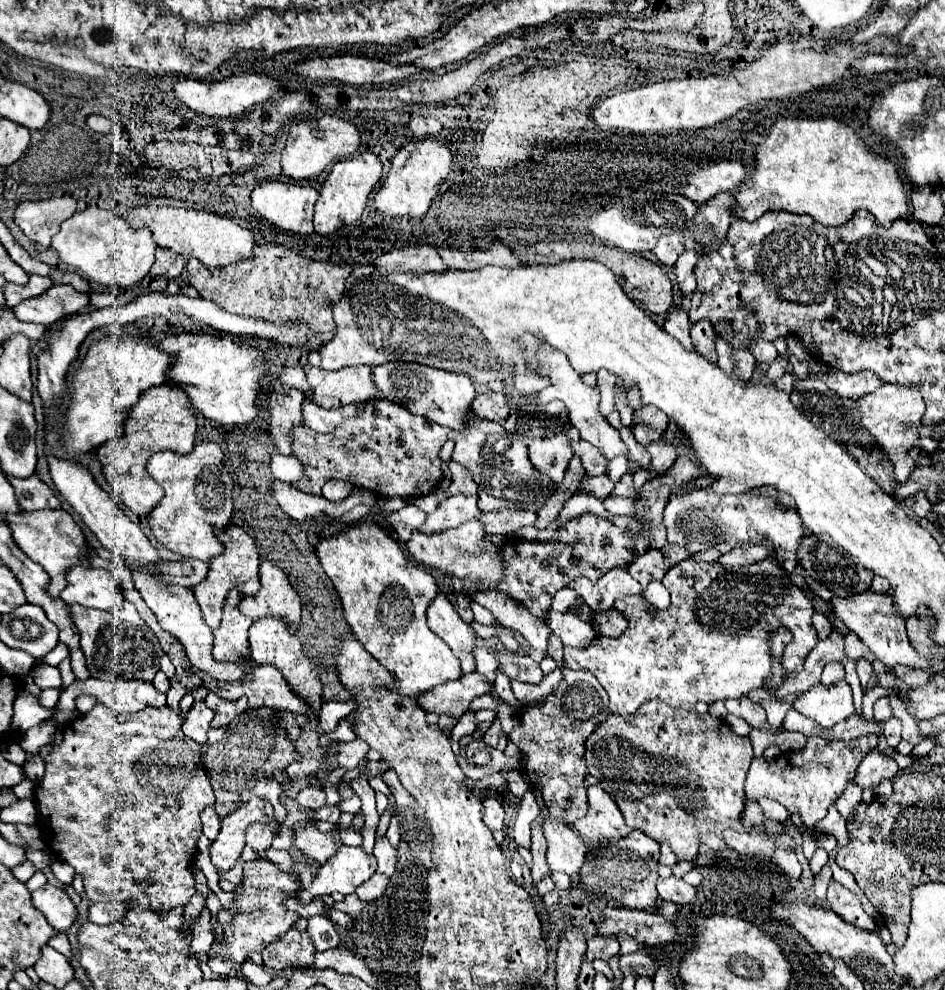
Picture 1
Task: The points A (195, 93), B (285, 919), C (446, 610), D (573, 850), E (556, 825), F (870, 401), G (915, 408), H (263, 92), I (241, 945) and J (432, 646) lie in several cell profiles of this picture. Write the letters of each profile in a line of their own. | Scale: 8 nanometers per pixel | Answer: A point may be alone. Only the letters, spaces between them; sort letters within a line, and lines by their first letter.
A H
B I
C
D E
F G
J

